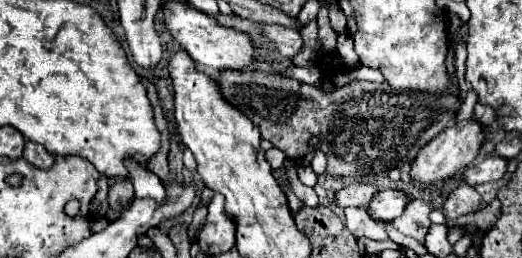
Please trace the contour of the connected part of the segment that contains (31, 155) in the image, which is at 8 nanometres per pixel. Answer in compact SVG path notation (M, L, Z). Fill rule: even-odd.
M26 141L24 145L24 155L22 155L28 163L40 167L40 169L48 169L54 163L54 155L50 155L42 145L34 143L34 141Z

